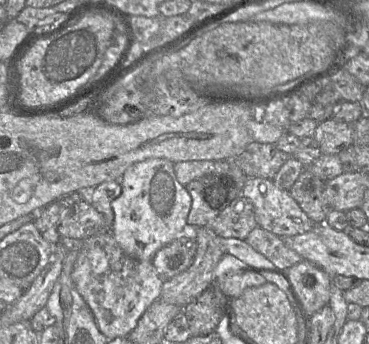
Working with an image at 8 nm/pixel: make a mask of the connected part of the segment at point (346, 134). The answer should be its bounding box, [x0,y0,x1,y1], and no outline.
[313,118,353,155]

